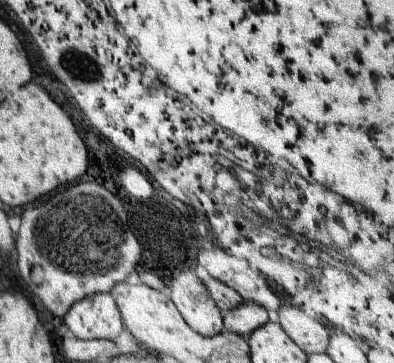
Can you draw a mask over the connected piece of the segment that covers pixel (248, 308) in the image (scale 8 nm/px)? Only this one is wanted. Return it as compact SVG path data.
M244 301L223 315L223 328L232 334L249 337L254 330L270 320L268 310L254 302Z

